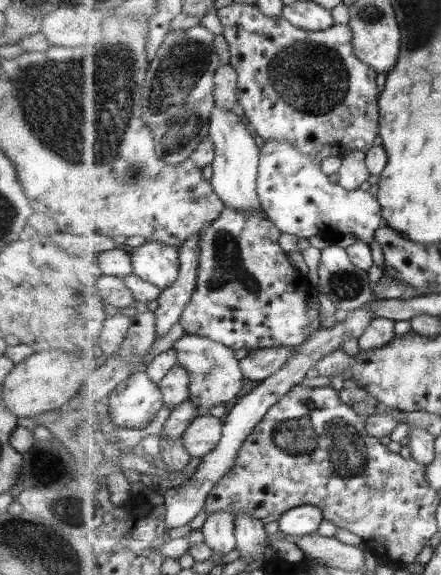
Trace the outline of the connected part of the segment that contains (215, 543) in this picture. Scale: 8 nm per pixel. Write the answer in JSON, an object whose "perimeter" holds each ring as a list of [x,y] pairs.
{"perimeter":[[[227,511],[210,515],[201,529],[206,542],[218,555],[229,555],[238,548],[236,516]]]}

